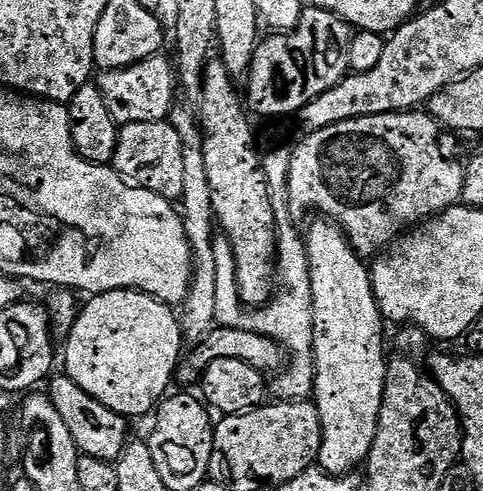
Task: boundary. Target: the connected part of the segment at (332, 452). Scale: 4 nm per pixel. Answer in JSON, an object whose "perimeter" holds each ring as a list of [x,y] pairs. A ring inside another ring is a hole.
{"perimeter":[[[317,218],[317,223],[309,231],[306,231],[306,242],[308,244],[308,260],[310,261],[310,273],[312,274],[312,308],[314,309],[314,345],[312,346],[312,356],[316,362],[316,380],[312,394],[316,408],[320,413],[322,421],[322,445],[320,446],[320,457],[318,466],[331,475],[348,475],[357,470],[356,466],[363,464],[367,460],[370,449],[374,445],[374,437],[378,433],[378,417],[382,413],[382,397],[384,396],[384,386],[386,386],[386,373],[388,372],[388,359],[384,355],[384,327],[386,320],[380,311],[379,301],[376,299],[375,289],[372,287],[372,272],[369,264],[353,249],[352,242],[345,235],[343,229],[334,221],[327,218]]]}

